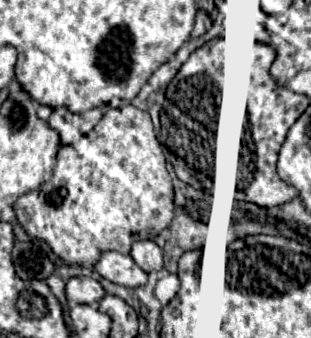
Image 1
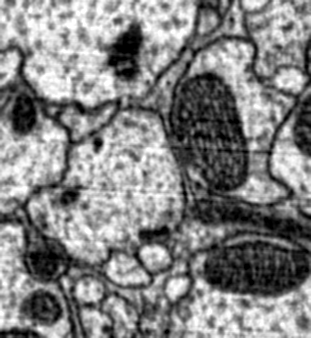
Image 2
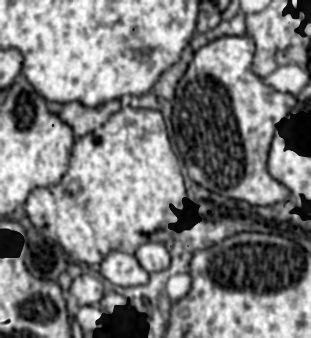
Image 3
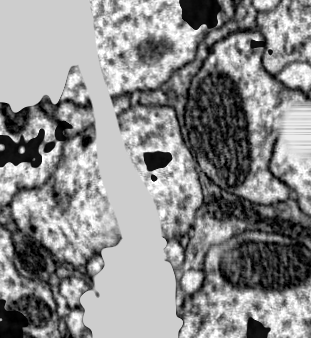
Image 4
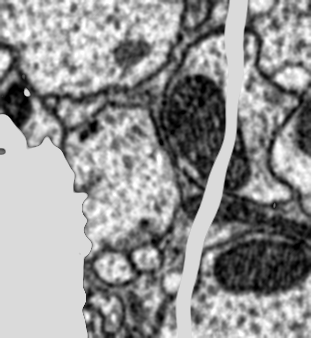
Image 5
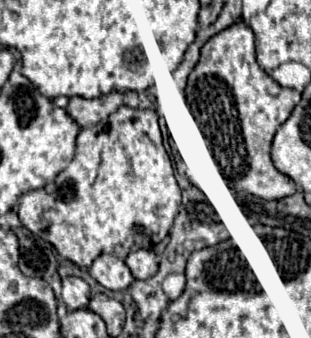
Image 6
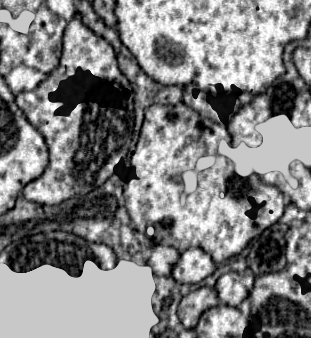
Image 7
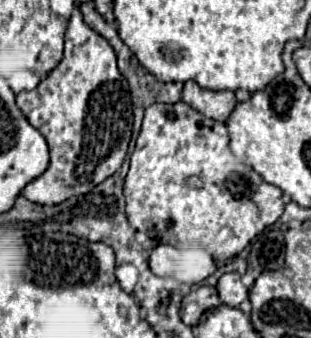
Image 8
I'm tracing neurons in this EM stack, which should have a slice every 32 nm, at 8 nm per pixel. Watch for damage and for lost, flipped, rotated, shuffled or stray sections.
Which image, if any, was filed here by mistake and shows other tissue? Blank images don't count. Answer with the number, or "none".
none

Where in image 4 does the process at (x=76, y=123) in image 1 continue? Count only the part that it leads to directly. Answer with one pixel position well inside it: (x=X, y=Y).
(x=75, y=120)

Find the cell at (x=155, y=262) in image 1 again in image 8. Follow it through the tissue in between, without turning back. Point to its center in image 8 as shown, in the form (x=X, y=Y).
(x=163, y=259)

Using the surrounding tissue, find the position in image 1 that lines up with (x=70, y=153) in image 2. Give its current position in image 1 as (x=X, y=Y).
(x=61, y=152)

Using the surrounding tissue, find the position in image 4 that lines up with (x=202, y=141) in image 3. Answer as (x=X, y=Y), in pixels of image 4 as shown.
(x=213, y=138)

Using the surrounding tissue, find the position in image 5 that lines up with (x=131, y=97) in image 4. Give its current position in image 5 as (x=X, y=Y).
(x=106, y=98)

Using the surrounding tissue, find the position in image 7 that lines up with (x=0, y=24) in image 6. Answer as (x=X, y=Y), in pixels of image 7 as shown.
(x=305, y=21)

